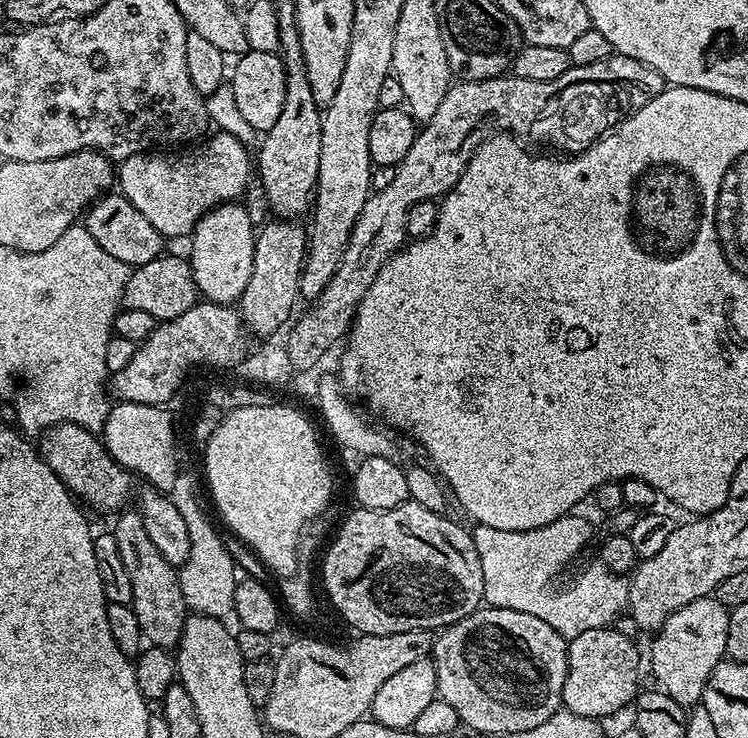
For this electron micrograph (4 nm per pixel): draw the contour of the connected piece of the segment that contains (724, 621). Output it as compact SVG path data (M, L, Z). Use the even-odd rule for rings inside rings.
M713 595L703 596L675 611L655 635L657 637L650 650L650 664L659 682L657 685L685 708L693 707L703 699L709 674L727 655L729 611Z

